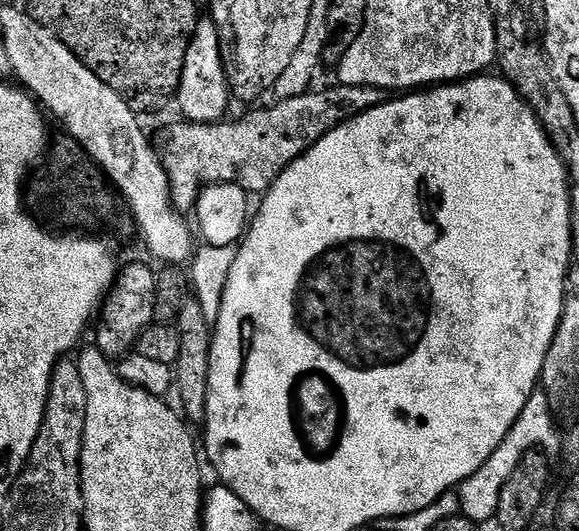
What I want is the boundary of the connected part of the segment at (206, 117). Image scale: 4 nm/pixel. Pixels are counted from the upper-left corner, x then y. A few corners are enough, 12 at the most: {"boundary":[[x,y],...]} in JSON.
{"boundary":[[217,24],[190,37],[175,102],[186,122],[216,125],[231,102]]}

